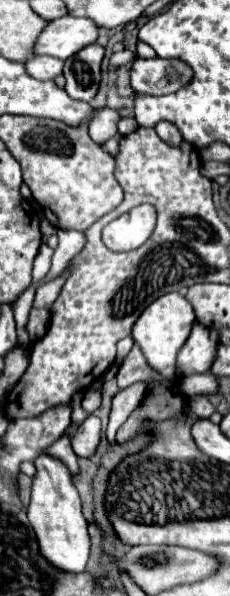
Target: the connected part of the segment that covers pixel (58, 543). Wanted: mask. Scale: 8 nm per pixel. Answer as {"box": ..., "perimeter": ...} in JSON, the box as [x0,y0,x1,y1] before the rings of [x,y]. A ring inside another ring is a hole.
{"box":[27,452,91,572],"perimeter":[[[45,452],[37,456],[35,468],[37,474],[33,476],[33,492],[31,492],[31,504],[27,508],[27,516],[37,534],[41,554],[61,570],[83,572],[91,544],[87,534],[87,520],[81,512],[81,498],[73,484],[73,476],[61,460]]]}

